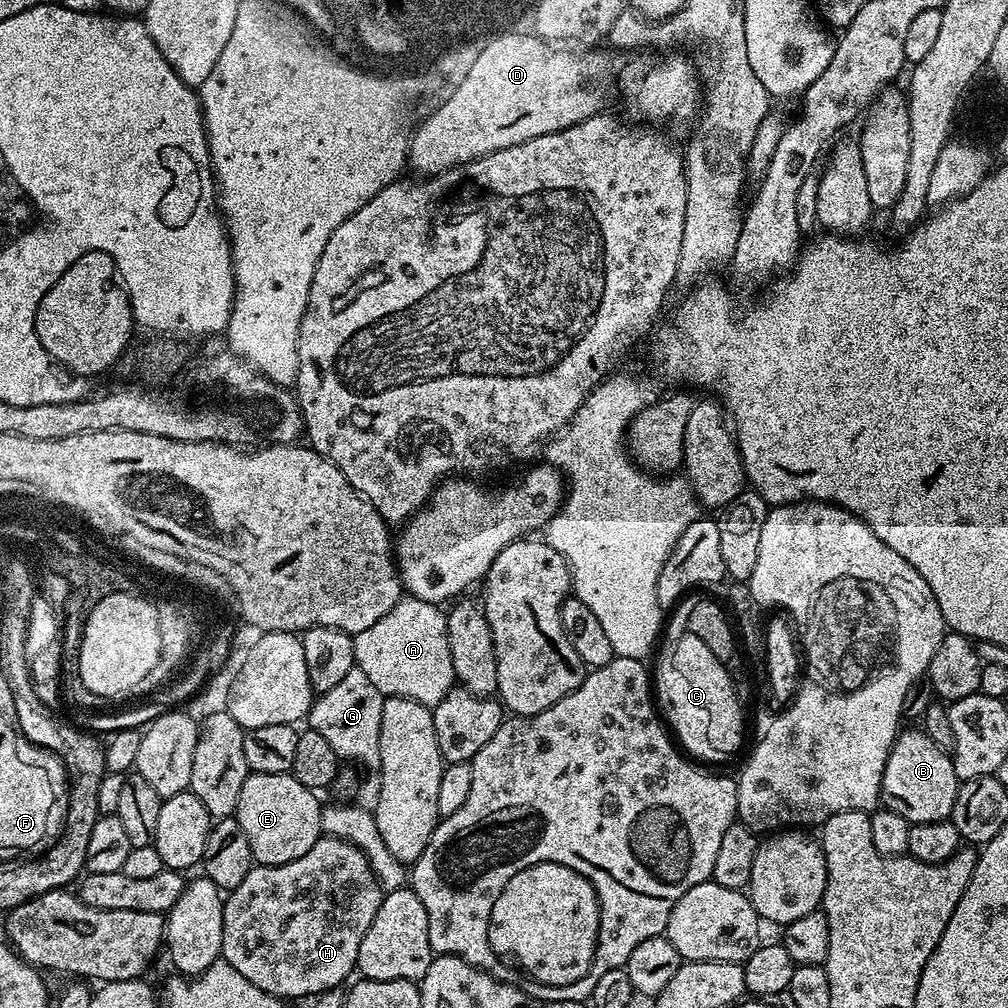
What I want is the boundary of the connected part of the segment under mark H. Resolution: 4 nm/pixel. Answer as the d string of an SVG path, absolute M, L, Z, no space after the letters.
M321 835L320 840L314 842L314 846L310 846L310 850L306 850L306 854L302 854L302 858L294 858L294 862L286 862L282 866L266 866L265 864L254 866L250 870L250 874L246 874L246 878L241 884L227 893L224 901L224 917L222 918L222 950L220 951L220 955L226 963L230 966L234 966L234 970L238 970L238 974L242 974L242 978L247 978L250 982L254 982L254 986L258 986L258 990L268 992L272 996L279 996L281 998L289 998L288 996L309 996L309 998L315 998L322 992L339 989L341 987L340 983L342 983L351 972L355 973L357 971L356 959L358 958L358 946L362 946L362 938L366 938L366 930L370 930L370 922L374 922L374 914L378 914L378 906L384 900L384 893L385 889L380 887L380 879L374 874L374 870L370 866L366 854L361 848L354 846L349 840L339 840L337 836Z

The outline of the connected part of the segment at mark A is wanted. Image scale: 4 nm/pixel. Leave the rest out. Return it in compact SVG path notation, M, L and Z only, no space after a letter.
M405 595L374 626L352 636L355 667L370 678L370 682L383 694L410 694L427 706L435 706L446 698L454 686L454 662L450 662L448 617L438 604L415 600Z

